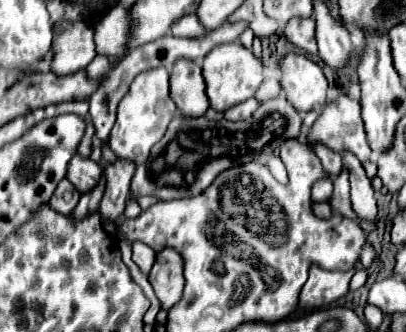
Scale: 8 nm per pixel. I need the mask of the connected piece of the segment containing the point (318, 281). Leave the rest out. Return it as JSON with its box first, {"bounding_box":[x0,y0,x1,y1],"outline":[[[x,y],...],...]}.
{"bounding_box":[299,265,355,309],"outline":[[[311,265],[309,279],[301,291],[299,307],[303,309],[319,309],[337,301],[349,291],[349,283],[355,273],[348,271],[325,271],[319,265]]]}

